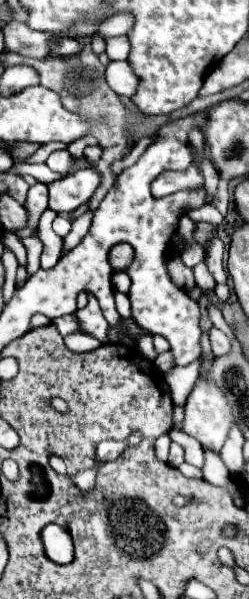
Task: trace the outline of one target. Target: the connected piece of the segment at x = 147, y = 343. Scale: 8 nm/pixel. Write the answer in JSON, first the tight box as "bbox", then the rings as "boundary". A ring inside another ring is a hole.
{"bbox":[136,332,158,361],"boundary":[[[146,332],[146,335],[143,335],[138,339],[136,348],[142,353],[143,357],[150,359],[150,361],[154,361],[158,355],[154,349],[152,334],[149,332]]]}

